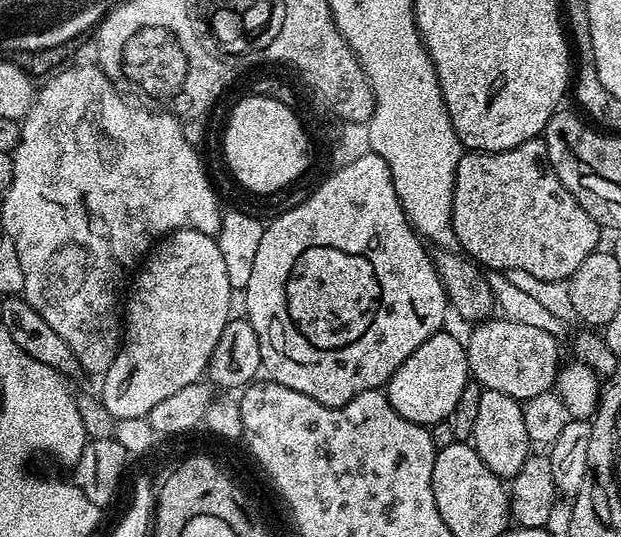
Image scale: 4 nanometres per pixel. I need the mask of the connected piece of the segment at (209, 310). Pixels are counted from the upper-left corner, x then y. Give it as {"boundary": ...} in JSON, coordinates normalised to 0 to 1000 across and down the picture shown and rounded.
{"boundary":[[[290,426],[266,439],[221,499],[200,557],[200,629],[180,680],[163,700],[161,741],[185,784],[240,775],[242,764],[258,754],[264,739],[290,732],[296,717],[320,711],[333,696],[341,650],[348,650],[348,635],[354,635],[354,620],[370,596],[367,564],[374,523],[361,490],[346,439],[316,426]]]}

